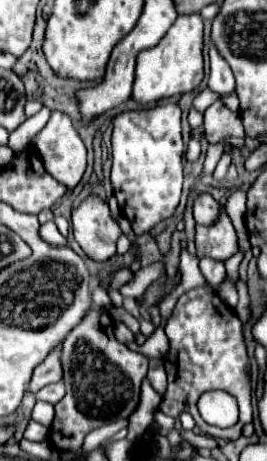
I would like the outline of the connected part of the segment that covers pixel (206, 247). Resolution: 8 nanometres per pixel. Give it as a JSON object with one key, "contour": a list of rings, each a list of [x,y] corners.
{"contour":[[[225,209],[221,211],[221,217],[213,227],[197,225],[195,245],[197,245],[197,257],[211,257],[215,261],[225,263],[231,255],[235,255],[237,235]]]}

